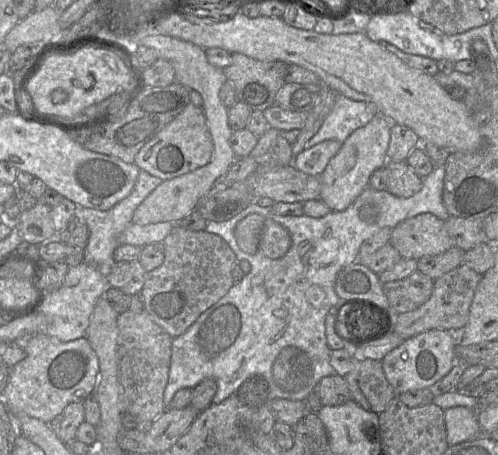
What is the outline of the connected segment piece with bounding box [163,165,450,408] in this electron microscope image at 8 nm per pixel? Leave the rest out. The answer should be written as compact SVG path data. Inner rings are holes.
M435 165L433 171L423 178L421 190L408 198L397 197L388 190L375 190L368 186L345 210L331 211L320 218L272 215L271 207L252 203L230 220L208 221L204 231L222 237L234 251L237 261L248 261L251 270L224 297L205 310L183 334L172 339L168 382L163 393L165 407L169 407L178 390L193 389L207 378L214 379L217 384L212 403L220 403L256 374L262 374L268 380L269 400L305 400L321 378L335 373L329 363L331 350L326 340L325 318L329 310L340 302L334 290L336 274L341 268L356 261L363 242L382 228L393 229L402 221L422 213L431 213L446 221L450 214L443 203L444 177L445 166ZM249 214L272 217L288 230L291 246L282 258L270 259L260 251L249 254L239 248L235 229Z

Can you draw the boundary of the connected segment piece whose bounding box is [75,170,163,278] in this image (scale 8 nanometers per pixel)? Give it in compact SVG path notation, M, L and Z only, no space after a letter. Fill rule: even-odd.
M140 170L137 181L132 192L123 200L118 202L108 210L96 210L77 206L75 217L81 222L85 222L89 229L89 238L83 248L84 261L87 265L98 268L105 276L113 269L116 264L113 259L113 253L119 244L119 235L132 223L132 218L136 208L141 202L153 192L161 183L162 179L152 176L146 171Z

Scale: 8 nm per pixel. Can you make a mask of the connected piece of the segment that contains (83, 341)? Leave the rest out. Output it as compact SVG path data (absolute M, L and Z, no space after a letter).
M36 333L25 340L26 357L11 368L2 393L11 414L26 414L49 423L72 402L82 402L94 392L99 379L99 360L86 336L63 342Z

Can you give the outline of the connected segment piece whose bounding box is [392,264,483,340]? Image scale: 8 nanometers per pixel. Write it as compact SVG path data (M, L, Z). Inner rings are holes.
M464 264L445 273L435 280L432 294L424 304L415 310L394 315L392 332L403 340L433 329L460 332L468 321L470 306L482 276Z

